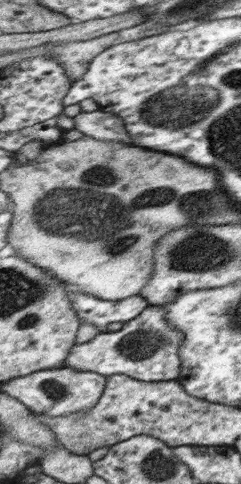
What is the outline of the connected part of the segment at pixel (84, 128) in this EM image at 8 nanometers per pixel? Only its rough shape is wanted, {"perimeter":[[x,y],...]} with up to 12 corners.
{"perimeter":[[79,112],[74,128],[84,135],[131,144],[121,117]]}

